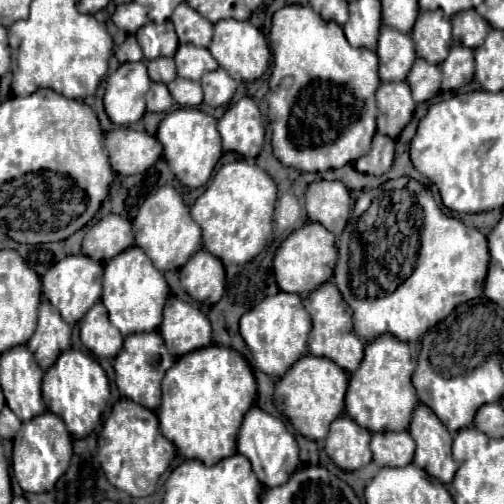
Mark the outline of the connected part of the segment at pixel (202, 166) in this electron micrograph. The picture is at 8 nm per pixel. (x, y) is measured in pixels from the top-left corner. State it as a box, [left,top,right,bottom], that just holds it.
[156,108,222,188]

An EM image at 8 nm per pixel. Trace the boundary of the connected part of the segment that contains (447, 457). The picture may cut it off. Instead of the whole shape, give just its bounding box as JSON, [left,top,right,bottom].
[408,404,456,484]

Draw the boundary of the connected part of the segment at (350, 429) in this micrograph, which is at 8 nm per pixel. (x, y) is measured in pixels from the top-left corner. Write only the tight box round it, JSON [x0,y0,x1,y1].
[324,416,372,470]

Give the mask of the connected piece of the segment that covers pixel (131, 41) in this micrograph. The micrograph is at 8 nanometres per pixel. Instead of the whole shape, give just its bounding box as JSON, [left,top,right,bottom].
[116,34,142,62]

